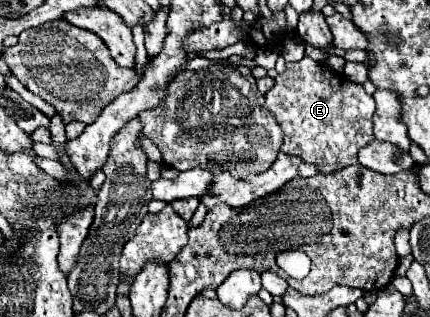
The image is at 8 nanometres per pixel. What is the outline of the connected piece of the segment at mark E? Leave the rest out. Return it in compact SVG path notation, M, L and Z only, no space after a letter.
M309 57L287 63L285 73L275 77L275 87L265 95L265 109L275 115L285 131L281 151L313 163L323 175L358 164L359 149L375 139L371 121L375 113L373 97L365 93L363 85L325 69L325 65Z

